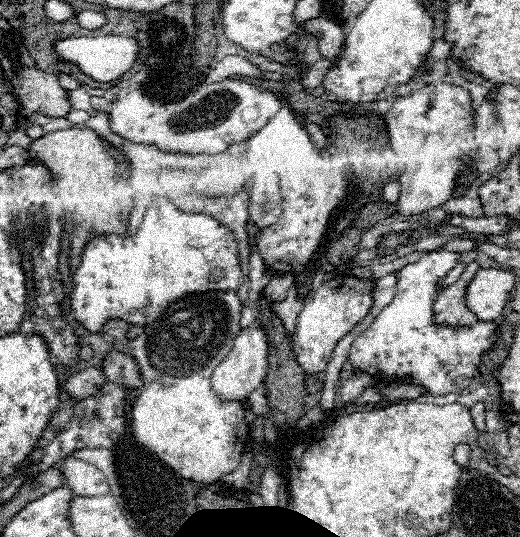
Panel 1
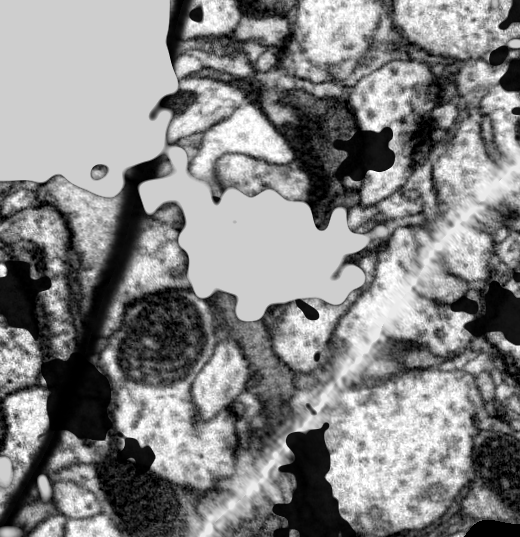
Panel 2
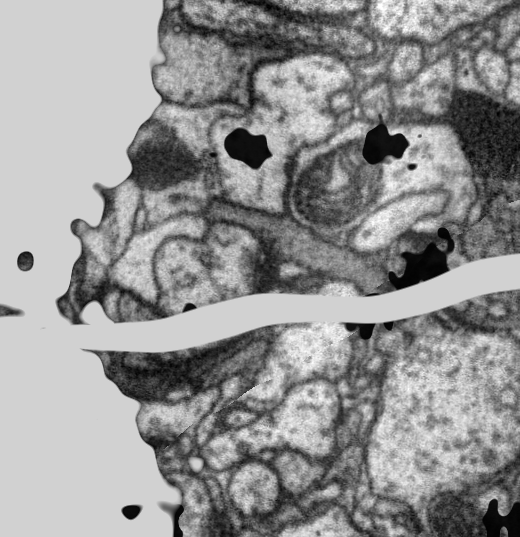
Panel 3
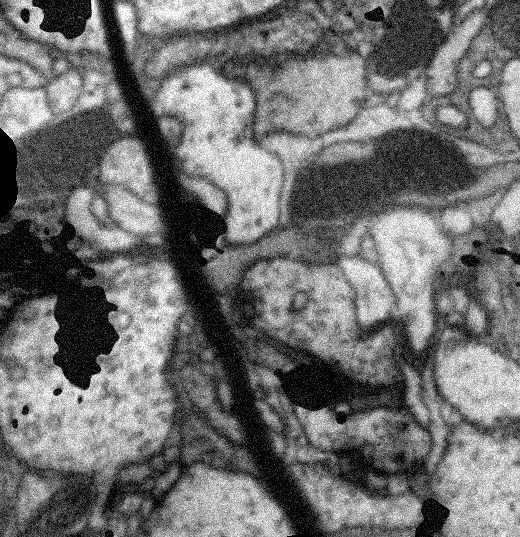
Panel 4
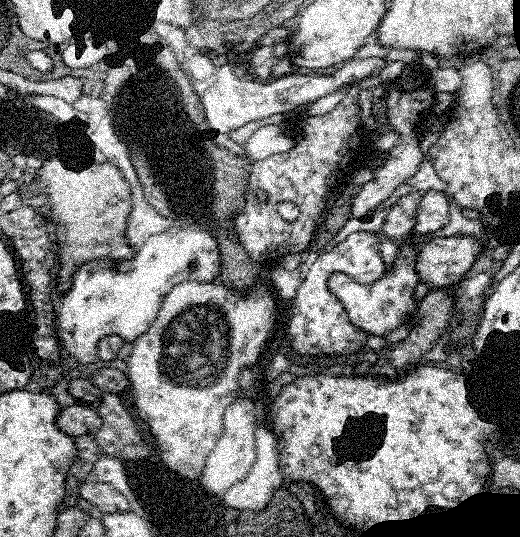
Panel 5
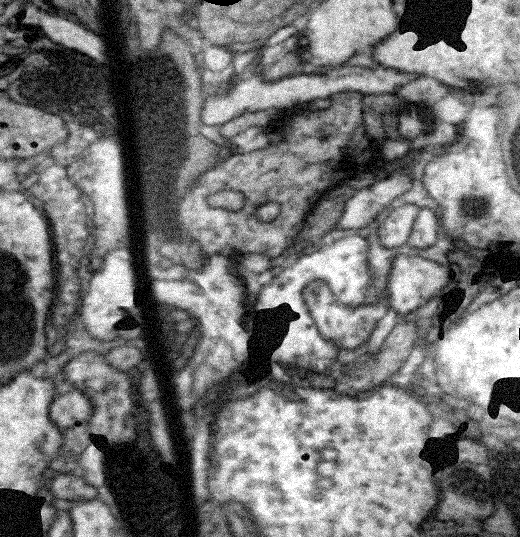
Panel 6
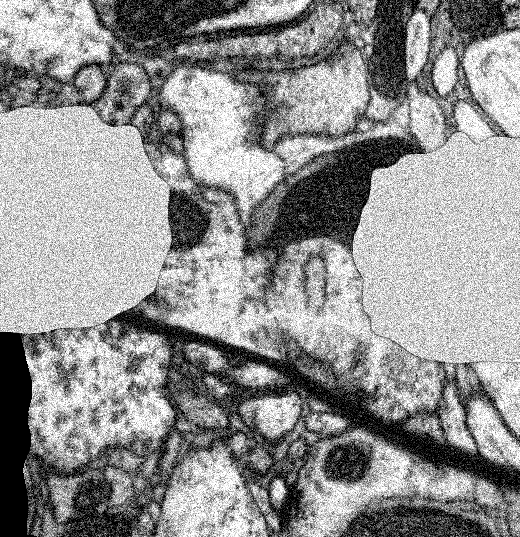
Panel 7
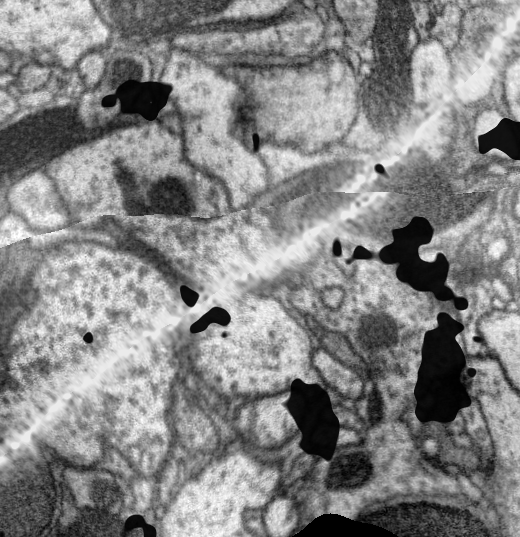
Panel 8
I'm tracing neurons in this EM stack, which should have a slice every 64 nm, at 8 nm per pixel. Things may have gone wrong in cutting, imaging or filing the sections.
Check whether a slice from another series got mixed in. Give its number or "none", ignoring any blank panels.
none

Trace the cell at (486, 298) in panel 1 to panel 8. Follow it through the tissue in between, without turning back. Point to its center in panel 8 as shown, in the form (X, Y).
(277, 420)

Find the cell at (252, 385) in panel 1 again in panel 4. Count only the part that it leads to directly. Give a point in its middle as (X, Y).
(138, 217)

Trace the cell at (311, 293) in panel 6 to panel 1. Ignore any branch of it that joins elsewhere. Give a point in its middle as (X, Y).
(405, 344)

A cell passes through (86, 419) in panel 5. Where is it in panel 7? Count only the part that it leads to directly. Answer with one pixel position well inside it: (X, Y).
(90, 81)

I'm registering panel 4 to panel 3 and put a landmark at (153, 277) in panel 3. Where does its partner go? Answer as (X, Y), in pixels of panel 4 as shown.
(357, 309)

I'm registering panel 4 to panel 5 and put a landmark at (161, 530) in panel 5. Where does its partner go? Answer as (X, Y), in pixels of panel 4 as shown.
(41, 133)

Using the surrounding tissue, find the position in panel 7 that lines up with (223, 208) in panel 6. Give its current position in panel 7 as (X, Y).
(311, 285)

